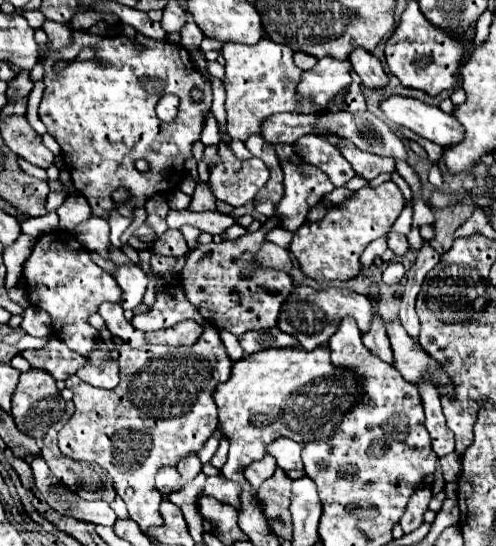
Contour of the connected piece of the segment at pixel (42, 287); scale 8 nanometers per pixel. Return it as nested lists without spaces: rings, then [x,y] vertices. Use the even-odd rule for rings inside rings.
[[[52,232],[38,238],[22,274],[26,280],[30,304],[46,310],[52,316],[52,328],[56,336],[66,342],[68,348],[86,358],[86,364],[76,372],[76,376],[98,388],[114,388],[118,384],[118,364],[108,360],[106,366],[94,366],[88,360],[94,340],[100,338],[100,332],[88,322],[90,314],[94,314],[102,302],[120,302],[122,296],[114,278],[106,270],[98,268],[90,260],[90,252],[84,250],[84,246],[80,246],[80,242],[76,242],[76,238],[66,232]]]

